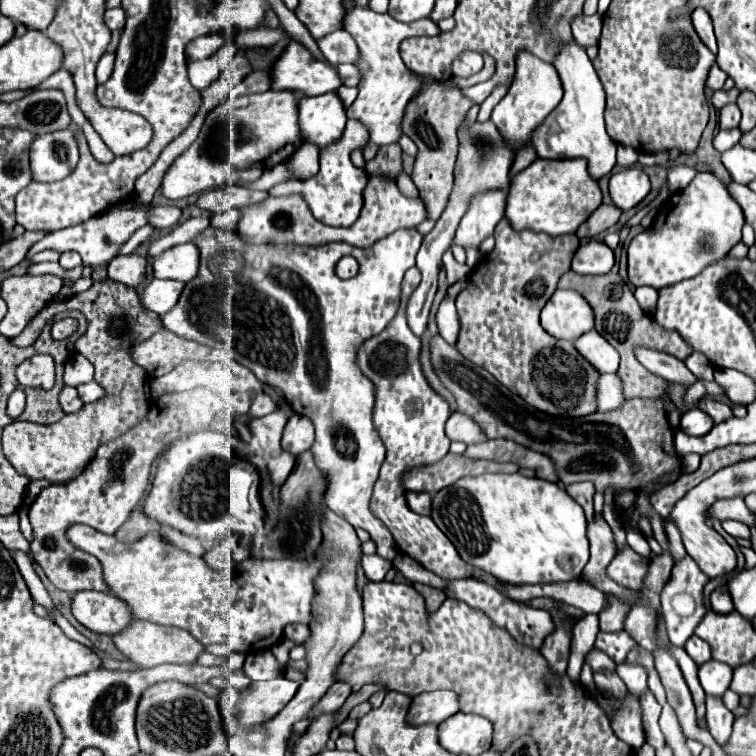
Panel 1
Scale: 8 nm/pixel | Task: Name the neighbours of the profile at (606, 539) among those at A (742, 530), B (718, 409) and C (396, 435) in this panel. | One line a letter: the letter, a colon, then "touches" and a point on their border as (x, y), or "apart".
A: apart
B: apart
C: touches (596, 587)

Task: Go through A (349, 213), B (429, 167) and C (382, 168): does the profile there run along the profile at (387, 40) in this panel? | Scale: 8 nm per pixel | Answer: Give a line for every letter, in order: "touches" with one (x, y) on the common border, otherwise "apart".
A: touches (363, 125)
B: touches (408, 104)
C: touches (389, 144)

